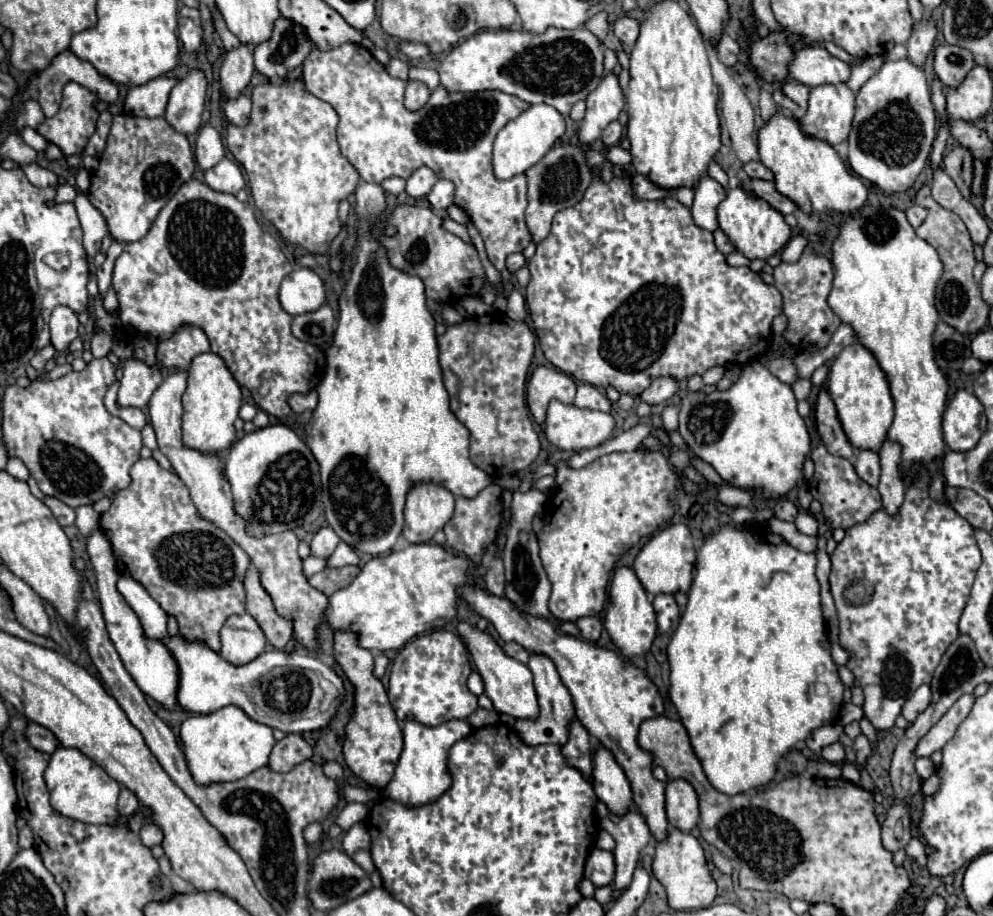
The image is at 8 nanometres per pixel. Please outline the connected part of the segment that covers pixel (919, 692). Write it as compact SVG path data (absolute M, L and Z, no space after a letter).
M922 685L914 691L914 695L904 703L902 707L902 715L906 721L916 721L916 717L930 705L932 701L932 693L930 693L930 687L928 685Z

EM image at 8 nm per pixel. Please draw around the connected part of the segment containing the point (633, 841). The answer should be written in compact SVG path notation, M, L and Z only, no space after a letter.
M630 807L630 811L626 811L620 817L620 823L613 823L608 817L601 819L600 827L616 839L614 899L618 899L620 893L628 887L628 881L632 881L632 873L638 865L640 851L648 845L648 841L652 839L652 833L648 829L644 815L640 815L636 807Z

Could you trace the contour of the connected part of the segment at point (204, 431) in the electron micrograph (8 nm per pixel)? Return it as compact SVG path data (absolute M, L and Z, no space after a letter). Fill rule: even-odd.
M202 353L192 359L188 367L188 387L182 395L184 417L182 417L182 443L188 449L200 453L220 453L228 449L234 439L234 421L238 419L238 409L242 403L240 385L216 353Z

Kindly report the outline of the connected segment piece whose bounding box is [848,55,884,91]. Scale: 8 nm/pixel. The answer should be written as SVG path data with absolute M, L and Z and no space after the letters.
M880 55L866 57L858 67L852 67L852 75L848 79L848 87L852 91L858 91L862 87L862 83L866 83L882 67L882 63L884 63L884 59Z

